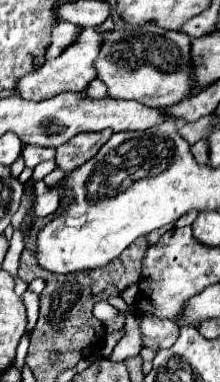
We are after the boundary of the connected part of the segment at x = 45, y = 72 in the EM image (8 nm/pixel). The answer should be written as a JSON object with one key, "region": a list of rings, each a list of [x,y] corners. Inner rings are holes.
{"region":[[[94,27],[82,29],[76,43],[72,43],[60,57],[46,61],[38,71],[32,71],[30,75],[24,75],[22,79],[18,79],[18,87],[16,87],[18,95],[28,101],[44,101],[44,99],[50,99],[64,91],[84,91],[88,87],[88,83],[96,77],[92,63],[98,57],[102,37],[104,37],[104,33],[98,33]]]}

